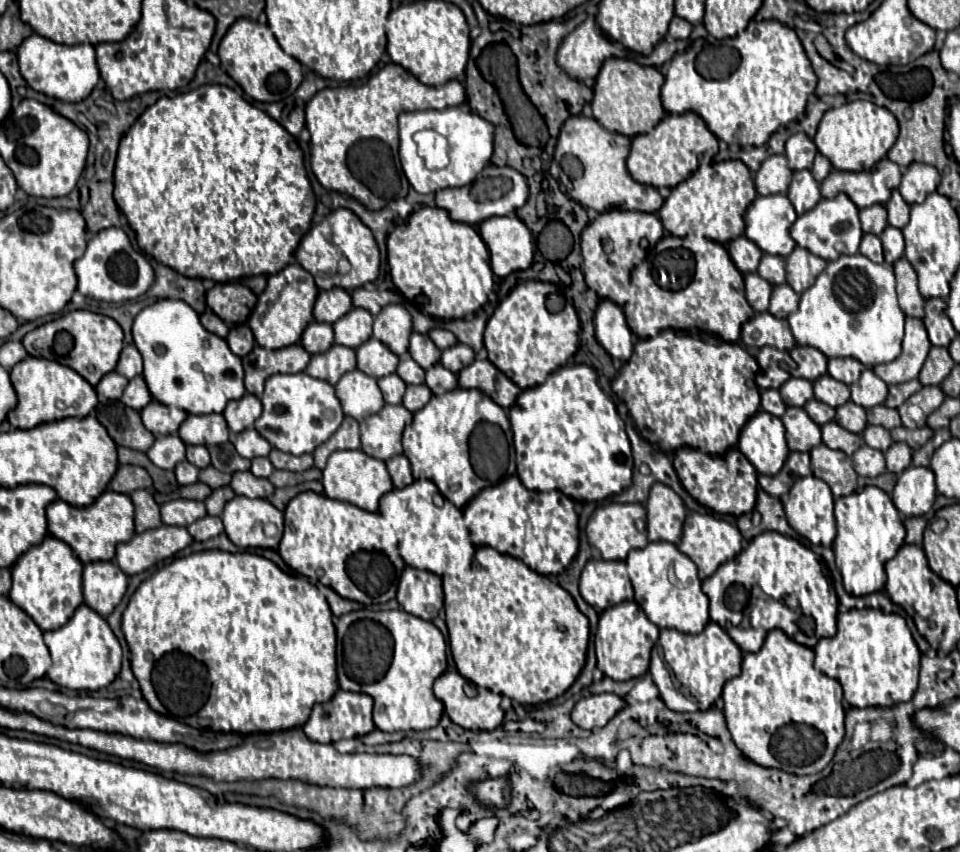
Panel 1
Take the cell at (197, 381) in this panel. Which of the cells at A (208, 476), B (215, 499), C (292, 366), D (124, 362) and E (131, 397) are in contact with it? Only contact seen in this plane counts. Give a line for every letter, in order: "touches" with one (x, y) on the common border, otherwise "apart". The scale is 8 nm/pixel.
A: apart
B: apart
C: touches (243, 375)
D: touches (141, 356)
E: touches (147, 386)

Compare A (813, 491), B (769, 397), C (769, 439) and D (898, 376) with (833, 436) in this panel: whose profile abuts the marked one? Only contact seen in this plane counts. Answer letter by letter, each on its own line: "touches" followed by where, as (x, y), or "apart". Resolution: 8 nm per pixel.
A: apart
B: apart
C: apart
D: apart

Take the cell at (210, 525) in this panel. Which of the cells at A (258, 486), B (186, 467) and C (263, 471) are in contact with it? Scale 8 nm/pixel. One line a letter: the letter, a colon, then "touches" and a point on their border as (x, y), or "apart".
A: apart
B: apart
C: apart

